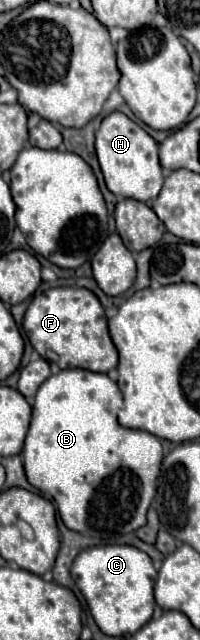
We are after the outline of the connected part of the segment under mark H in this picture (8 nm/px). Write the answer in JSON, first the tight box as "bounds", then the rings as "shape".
{"bounds":[95,111,163,201],"shape":[[[115,111],[109,113],[95,133],[95,151],[107,183],[107,189],[119,197],[137,201],[155,199],[163,187],[163,173],[157,157],[155,139],[127,115]]]}

